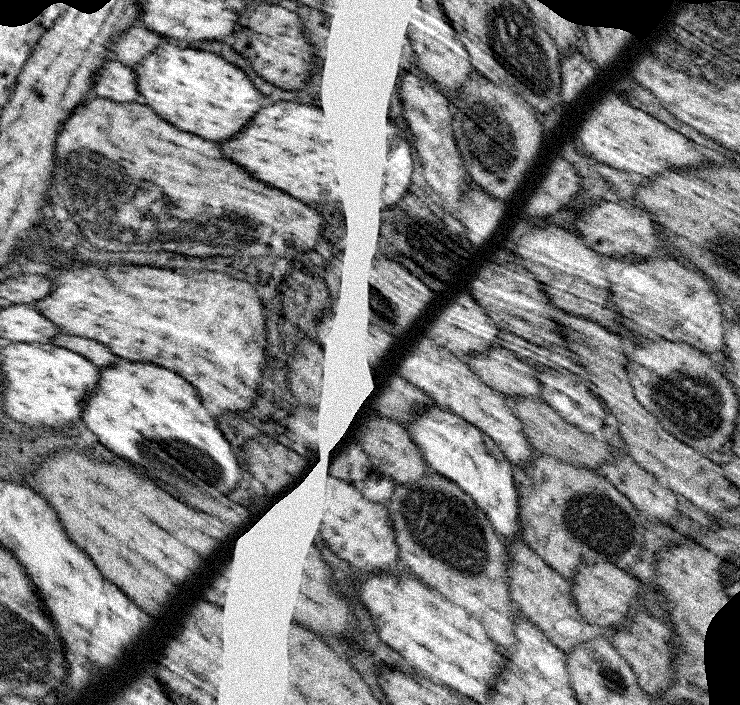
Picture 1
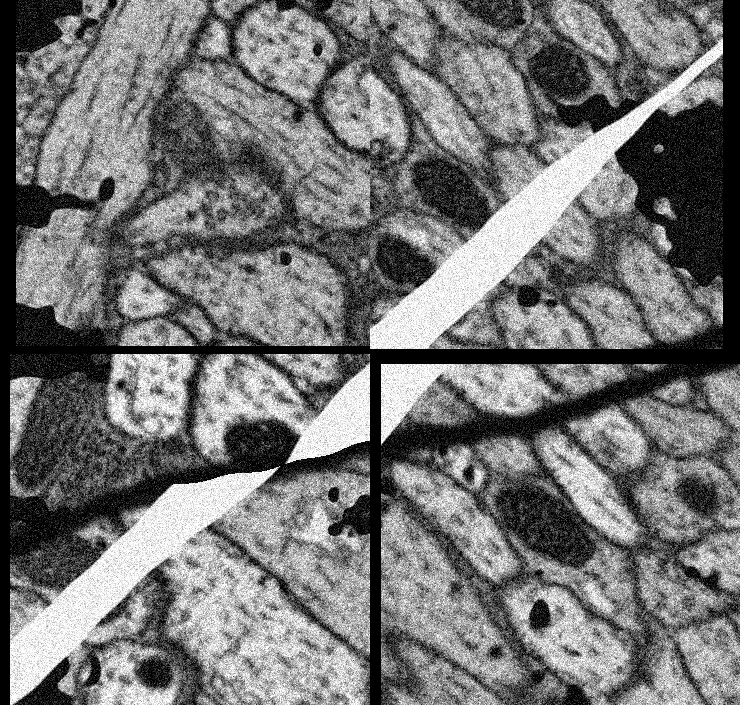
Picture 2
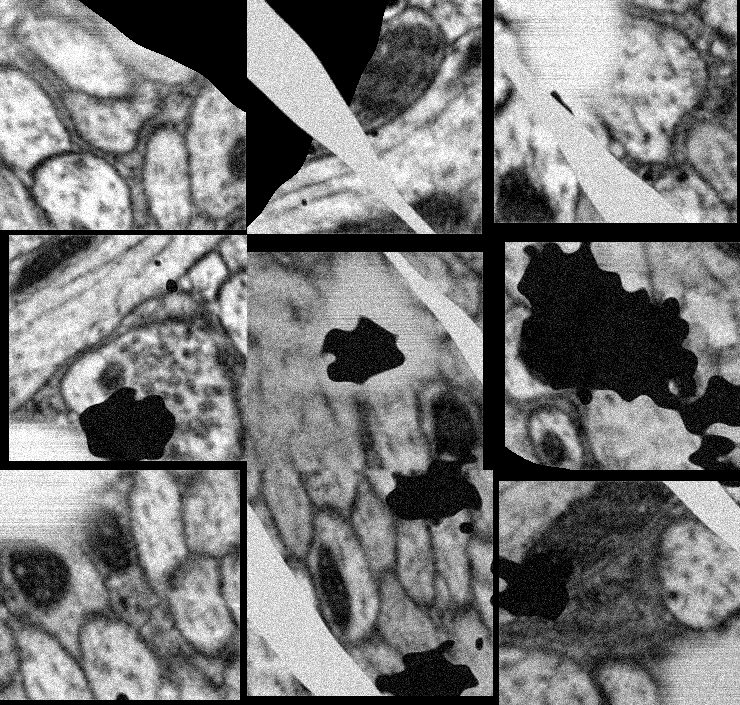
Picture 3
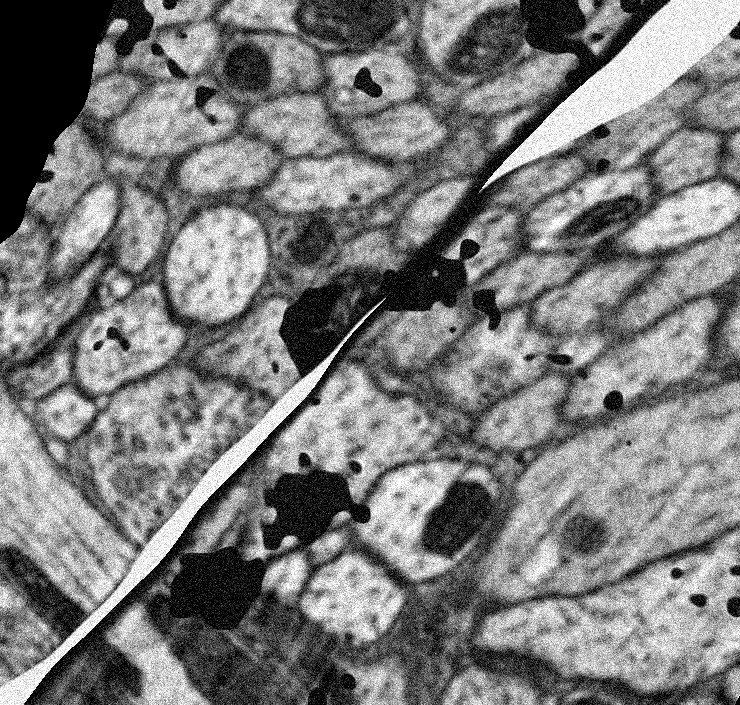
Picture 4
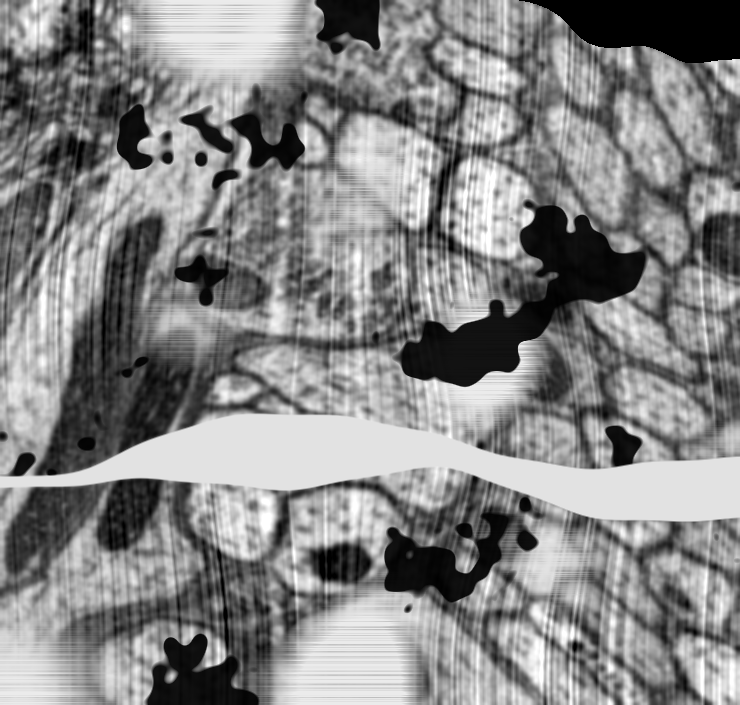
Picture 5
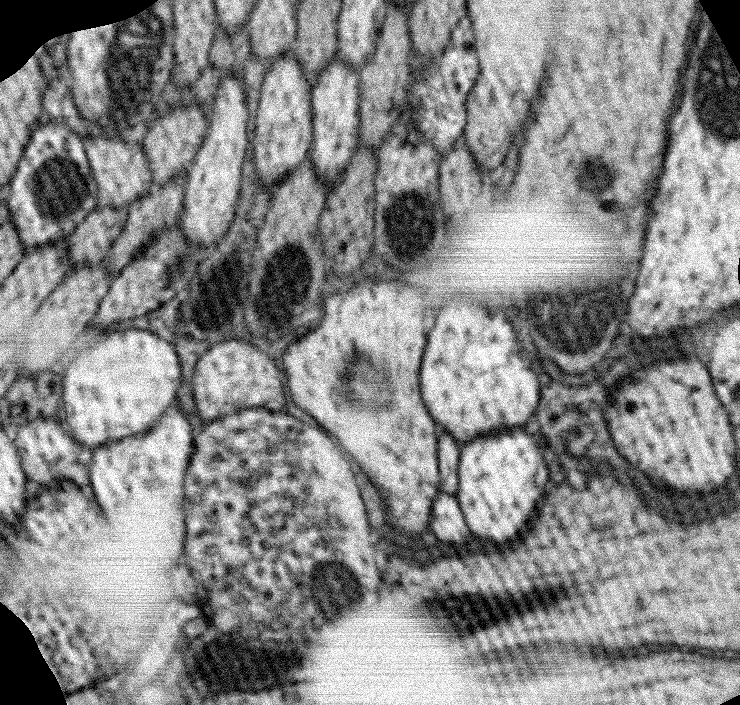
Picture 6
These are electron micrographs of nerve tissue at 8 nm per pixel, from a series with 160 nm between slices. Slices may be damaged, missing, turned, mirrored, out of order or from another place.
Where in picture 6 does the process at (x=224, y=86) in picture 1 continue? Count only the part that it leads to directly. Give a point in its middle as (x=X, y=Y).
(x=137, y=480)

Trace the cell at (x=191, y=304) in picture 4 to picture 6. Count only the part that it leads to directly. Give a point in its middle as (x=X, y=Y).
(x=121, y=385)

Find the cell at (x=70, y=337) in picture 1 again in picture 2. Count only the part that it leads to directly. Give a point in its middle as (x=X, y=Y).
(x=191, y=318)

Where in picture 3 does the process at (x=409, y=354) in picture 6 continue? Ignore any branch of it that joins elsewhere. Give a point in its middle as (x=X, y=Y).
(x=645, y=77)

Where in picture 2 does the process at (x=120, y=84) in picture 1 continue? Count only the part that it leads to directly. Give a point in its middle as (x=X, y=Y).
(x=214, y=42)

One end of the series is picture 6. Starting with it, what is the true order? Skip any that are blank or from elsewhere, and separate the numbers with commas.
6, 5, 4, 3, 2, 1

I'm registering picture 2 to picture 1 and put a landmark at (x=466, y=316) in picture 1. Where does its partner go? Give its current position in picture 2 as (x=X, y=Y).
(x=547, y=320)

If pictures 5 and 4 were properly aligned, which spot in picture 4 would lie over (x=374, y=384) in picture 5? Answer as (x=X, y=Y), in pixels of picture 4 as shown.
(x=345, y=438)

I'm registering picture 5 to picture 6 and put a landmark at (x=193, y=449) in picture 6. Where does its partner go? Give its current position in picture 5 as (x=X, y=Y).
(x=420, y=240)

